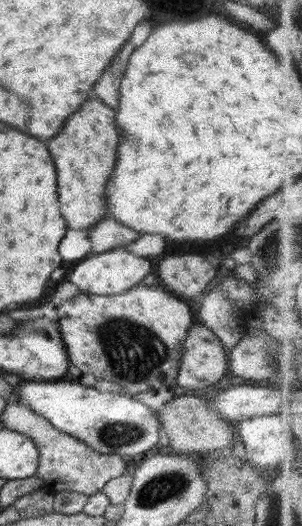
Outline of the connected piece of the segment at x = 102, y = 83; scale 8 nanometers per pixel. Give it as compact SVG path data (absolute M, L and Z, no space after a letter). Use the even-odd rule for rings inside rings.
M127 42L123 46L123 50L115 56L111 66L105 70L105 74L99 78L95 88L93 88L95 94L101 98L101 102L111 106L113 110L117 110L117 104L119 104L119 82L123 78L123 72L127 68L127 60L129 60L133 50L135 50L135 46L131 42Z

